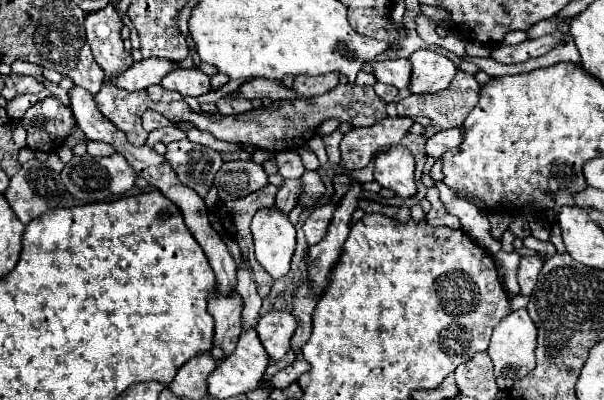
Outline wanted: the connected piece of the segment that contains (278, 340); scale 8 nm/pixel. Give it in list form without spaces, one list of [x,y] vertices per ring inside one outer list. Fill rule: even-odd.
[[[267,312],[257,322],[257,332],[263,342],[263,348],[269,354],[269,360],[279,362],[291,348],[291,336],[297,328],[297,322],[289,312]]]

